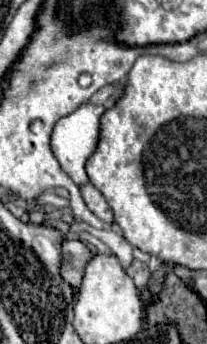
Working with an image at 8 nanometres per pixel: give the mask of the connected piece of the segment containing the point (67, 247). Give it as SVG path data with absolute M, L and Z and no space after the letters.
M64 239L62 241L60 275L70 287L76 289L80 285L80 279L84 275L84 267L88 265L90 257L92 257L92 253L82 241L76 241L76 239L74 241L72 239Z

